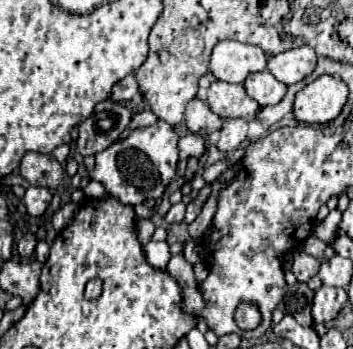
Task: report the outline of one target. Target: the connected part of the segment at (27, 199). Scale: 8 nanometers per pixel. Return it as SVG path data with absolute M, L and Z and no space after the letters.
M30 186L24 194L24 204L30 216L42 216L52 202L52 192L42 186Z

